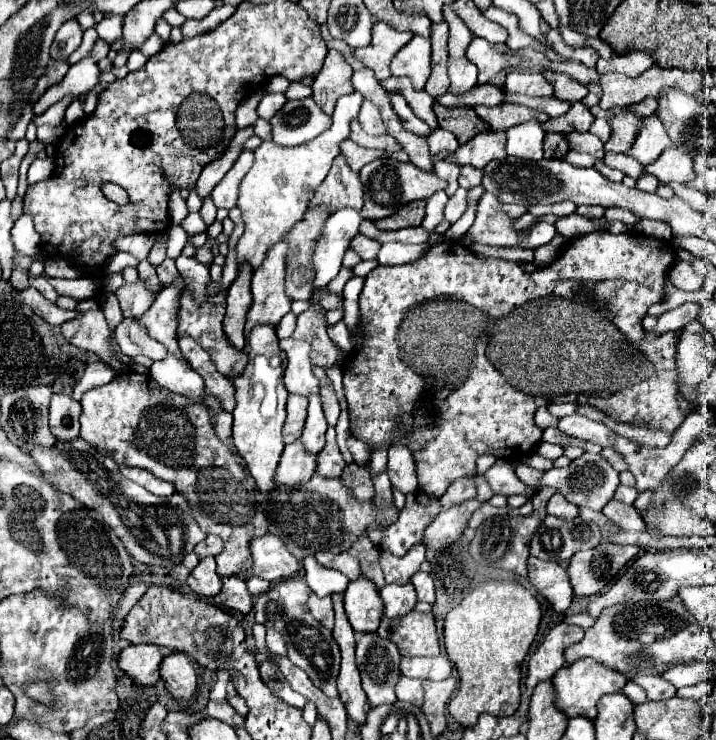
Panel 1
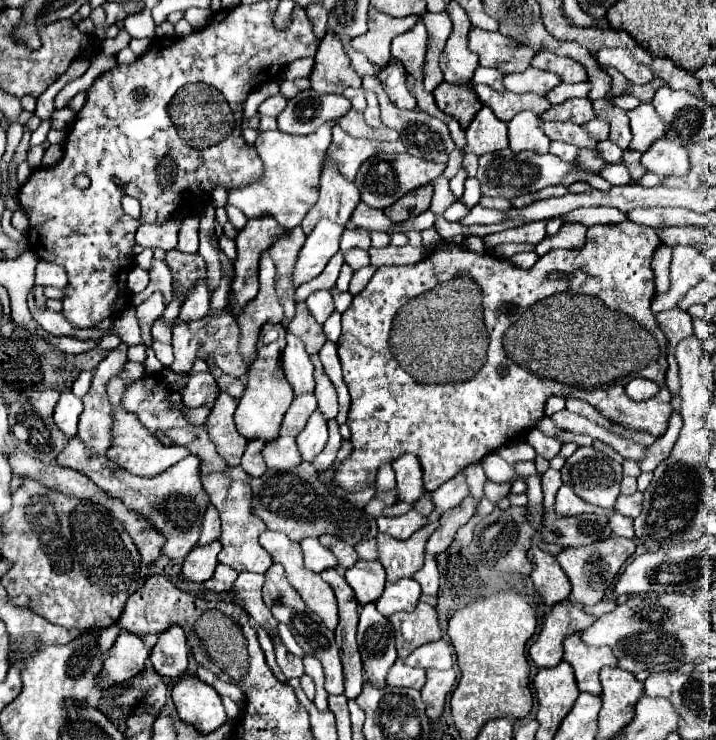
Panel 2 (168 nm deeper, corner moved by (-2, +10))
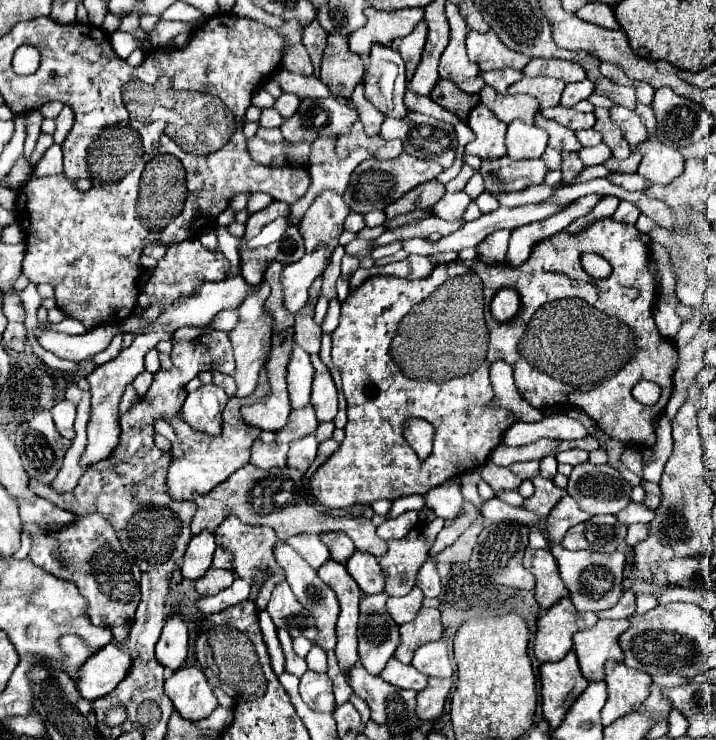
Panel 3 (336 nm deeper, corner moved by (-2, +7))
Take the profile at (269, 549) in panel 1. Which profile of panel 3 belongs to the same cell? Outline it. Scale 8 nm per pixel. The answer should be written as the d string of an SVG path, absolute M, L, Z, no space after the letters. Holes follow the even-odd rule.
M285 541L277 543L273 547L273 555L275 555L275 561L283 567L285 571L285 579L291 587L291 591L295 593L297 601L307 607L311 611L311 615L315 617L317 621L317 629L319 629L319 639L317 639L317 645L321 649L333 649L335 647L335 623L337 623L337 615L339 615L339 603L337 603L337 597L335 593L319 579L317 571Z

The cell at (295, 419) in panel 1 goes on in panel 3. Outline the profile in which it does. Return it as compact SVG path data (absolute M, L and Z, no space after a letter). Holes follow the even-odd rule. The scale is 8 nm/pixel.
M311 405L303 407L303 409L295 409L289 415L289 423L277 433L277 441L279 443L291 443L299 437L313 433L317 429L317 425L319 425L319 421L317 421L315 409Z

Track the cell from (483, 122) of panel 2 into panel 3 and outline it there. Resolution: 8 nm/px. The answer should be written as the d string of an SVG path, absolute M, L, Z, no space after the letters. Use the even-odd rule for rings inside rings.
M477 105L469 113L467 125L475 133L475 141L465 147L465 153L481 159L497 159L505 155L507 125L501 123L485 105Z

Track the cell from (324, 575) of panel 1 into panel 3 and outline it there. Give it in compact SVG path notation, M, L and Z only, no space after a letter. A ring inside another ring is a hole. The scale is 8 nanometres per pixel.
M295 535L291 539L287 539L287 543L291 547L295 547L295 551L313 567L319 569L323 563L329 561L329 549L321 543L319 535Z

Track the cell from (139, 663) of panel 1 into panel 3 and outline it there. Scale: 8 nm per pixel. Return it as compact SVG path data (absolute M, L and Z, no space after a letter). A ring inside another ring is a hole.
M117 643L105 645L97 655L91 655L83 667L77 681L81 697L95 701L109 695L129 673L133 657L125 647Z

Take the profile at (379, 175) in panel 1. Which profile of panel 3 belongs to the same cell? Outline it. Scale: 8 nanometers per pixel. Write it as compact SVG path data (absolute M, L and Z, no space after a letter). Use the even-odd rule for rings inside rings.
M401 153L395 159L369 159L365 163L361 163L357 167L357 171L353 171L353 179L347 187L347 191L343 193L345 203L349 203L349 207L355 213L369 213L373 209L385 209L387 205L395 203L399 197L403 197L407 191L415 189L421 183L427 183L431 179L435 179L439 173L443 171L441 165L437 163L429 163L427 159L415 159L413 155Z

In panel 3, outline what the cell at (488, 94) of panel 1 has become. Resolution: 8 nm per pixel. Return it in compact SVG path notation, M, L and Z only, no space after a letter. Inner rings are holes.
M499 69L499 71L485 71L481 73L481 77L485 79L485 83L489 87L493 87L499 93L507 93L507 87L511 83L515 83L517 79L523 77L521 71L513 71L513 69Z

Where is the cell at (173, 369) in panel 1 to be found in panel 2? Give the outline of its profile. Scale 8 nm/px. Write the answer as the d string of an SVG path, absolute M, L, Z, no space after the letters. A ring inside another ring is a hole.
M211 372L191 374L181 396L183 396L183 404L189 408L199 408L199 406L211 408L219 396L219 386L211 376Z

